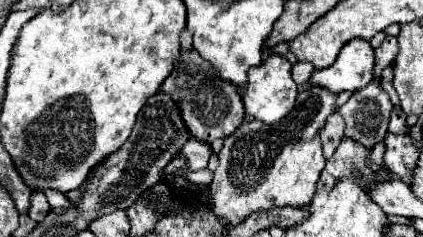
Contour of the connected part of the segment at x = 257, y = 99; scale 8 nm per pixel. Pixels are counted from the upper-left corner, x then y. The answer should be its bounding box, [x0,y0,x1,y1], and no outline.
[243,53,297,125]

